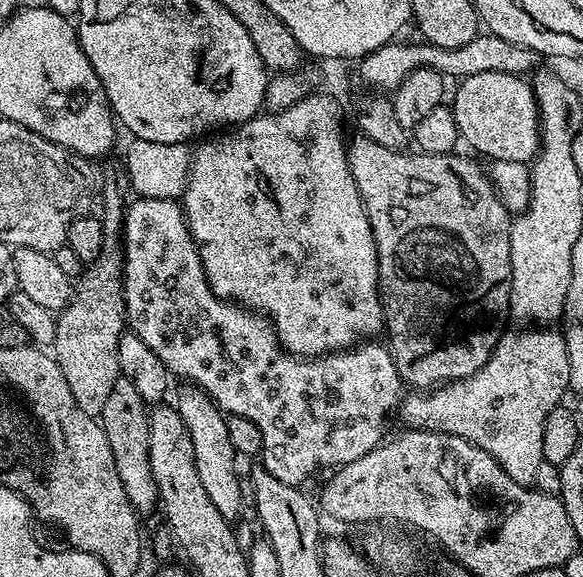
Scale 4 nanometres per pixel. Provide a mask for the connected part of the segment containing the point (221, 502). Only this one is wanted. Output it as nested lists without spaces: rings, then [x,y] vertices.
[[[199,387],[186,388],[186,393],[181,393],[175,402],[177,414],[187,423],[187,431],[191,435],[191,447],[195,447],[195,468],[199,470],[199,480],[207,495],[211,495],[211,503],[219,515],[233,523],[241,513],[243,502],[243,482],[237,474],[237,461],[239,454],[231,443],[231,435],[227,435],[227,417],[213,400]]]

